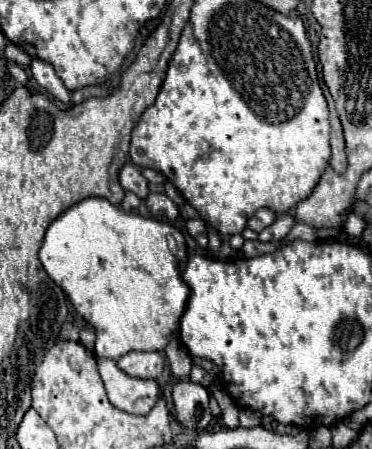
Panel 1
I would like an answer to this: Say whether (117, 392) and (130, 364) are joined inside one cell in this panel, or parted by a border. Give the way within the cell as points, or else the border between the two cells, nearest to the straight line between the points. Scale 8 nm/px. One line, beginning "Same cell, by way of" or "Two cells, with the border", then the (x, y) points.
Two cells, with the border (116, 361), (118, 367), (122, 371), (124, 371), (126, 375), (130, 375), (130, 377), (135, 377), (138, 379), (160, 379)

